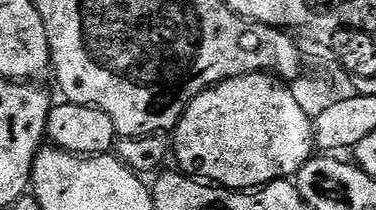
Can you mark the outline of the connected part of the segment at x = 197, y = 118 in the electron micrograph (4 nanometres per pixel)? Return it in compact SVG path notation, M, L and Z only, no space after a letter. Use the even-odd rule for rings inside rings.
M253 72L237 76L205 88L182 111L177 128L173 129L172 156L178 159L177 167L185 175L221 186L227 190L257 190L274 180L285 180L298 175L300 166L315 155L314 125L312 117L300 110L293 87L269 72Z

